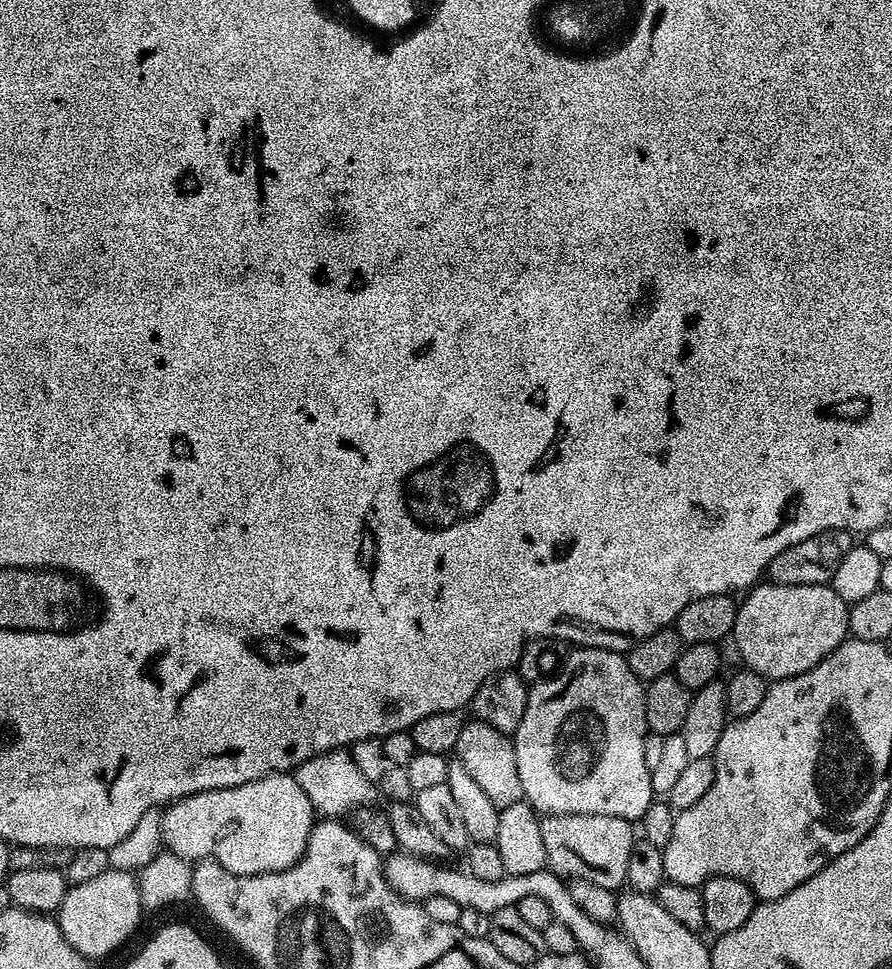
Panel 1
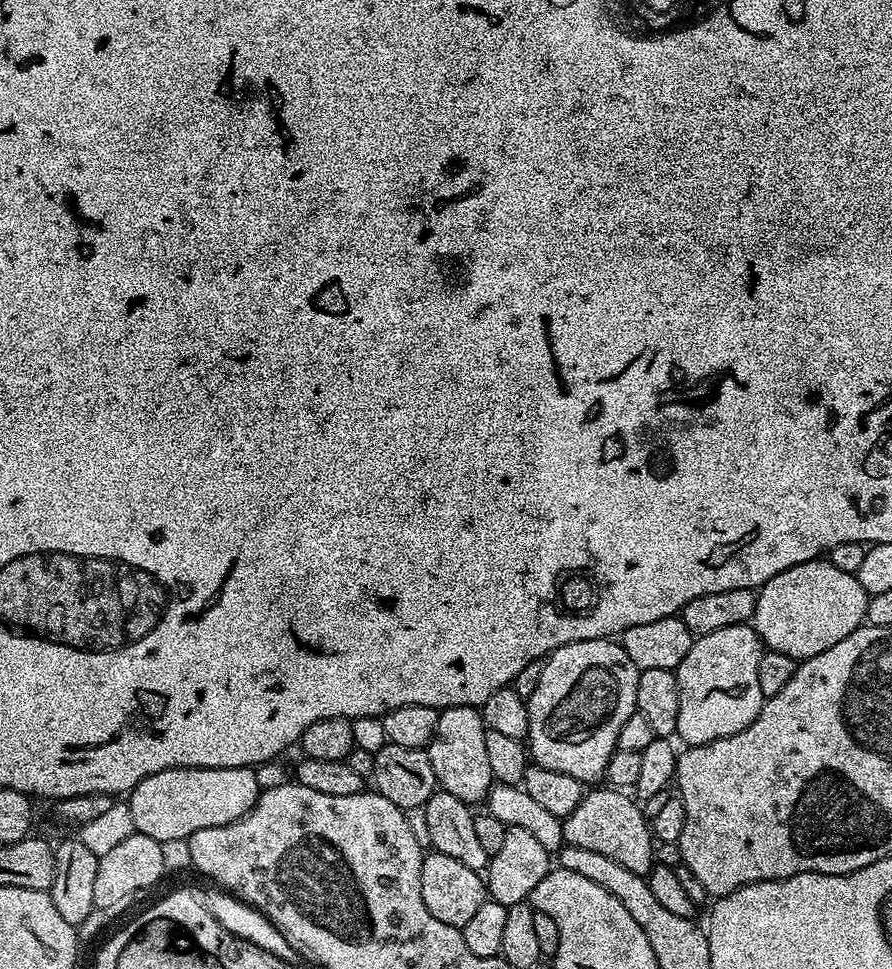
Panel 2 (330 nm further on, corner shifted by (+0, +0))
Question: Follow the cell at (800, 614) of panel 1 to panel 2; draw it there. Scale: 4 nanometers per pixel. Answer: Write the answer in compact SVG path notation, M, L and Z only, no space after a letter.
M817 558L798 566L790 566L790 570L782 570L782 574L774 574L774 578L760 585L750 623L760 635L761 645L765 649L786 654L799 662L810 659L814 654L822 654L822 650L830 650L830 646L842 642L842 638L861 627L865 623L868 597L868 592L862 590L855 574L838 570L831 559Z

